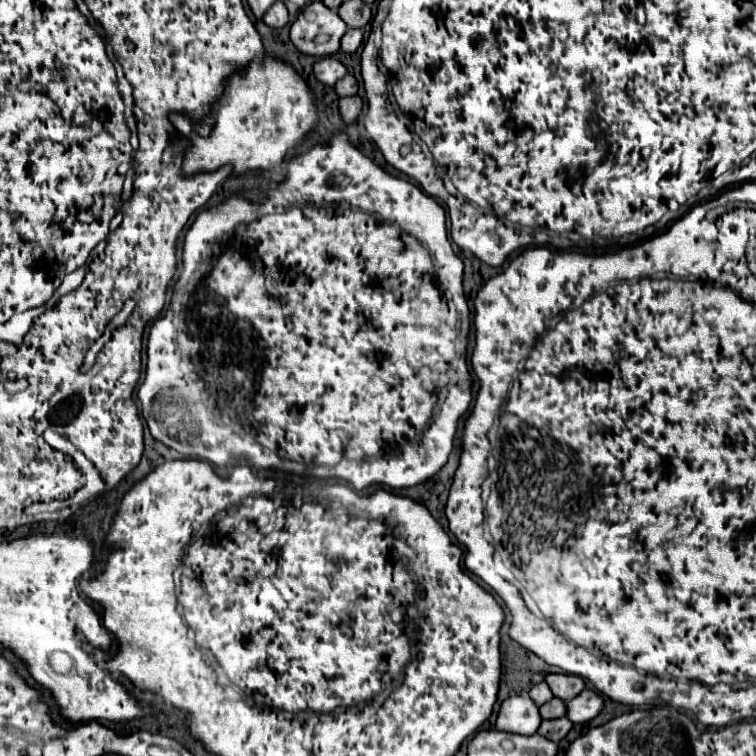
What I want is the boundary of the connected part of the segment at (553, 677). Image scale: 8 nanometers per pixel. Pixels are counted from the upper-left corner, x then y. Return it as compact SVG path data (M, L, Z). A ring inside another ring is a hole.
M550 673L550 675L544 677L544 681L548 683L548 687L554 693L554 697L558 697L562 701L574 699L584 689L584 681L580 677L574 677L574 675Z

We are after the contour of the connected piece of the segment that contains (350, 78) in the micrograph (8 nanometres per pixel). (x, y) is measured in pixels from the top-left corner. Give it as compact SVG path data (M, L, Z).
M346 75L346 77L340 79L334 87L336 87L336 93L338 93L340 97L348 97L348 95L356 95L356 93L358 93L358 85L356 85L354 75Z

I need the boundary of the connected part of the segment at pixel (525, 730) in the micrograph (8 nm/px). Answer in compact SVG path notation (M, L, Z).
M514 695L504 699L496 717L496 729L518 735L534 735L540 723L542 719L538 705L532 703L528 695Z

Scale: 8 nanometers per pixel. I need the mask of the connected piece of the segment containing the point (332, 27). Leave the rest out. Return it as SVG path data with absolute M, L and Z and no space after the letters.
M318 1L306 5L292 23L290 41L306 55L336 55L346 29L346 23L336 15L336 11L330 11Z

